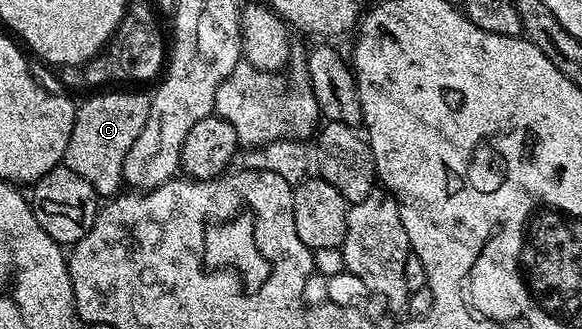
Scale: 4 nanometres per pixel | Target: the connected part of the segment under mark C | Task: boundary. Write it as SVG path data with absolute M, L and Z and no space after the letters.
M108 89L93 94L96 95L93 99L86 100L84 104L81 102L76 108L74 129L66 145L63 166L90 181L97 196L112 197L121 190L126 153L130 153L130 145L138 141L138 133L142 133L146 125L150 99L147 94L139 95L136 91L139 90Z

